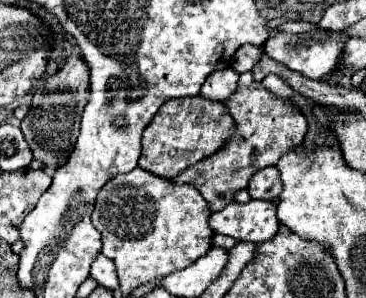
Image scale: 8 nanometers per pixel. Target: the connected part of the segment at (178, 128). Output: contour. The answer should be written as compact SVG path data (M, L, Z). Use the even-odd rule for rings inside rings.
M202 95L170 99L158 109L150 125L144 129L138 167L154 175L174 179L192 163L202 161L204 157L210 157L218 149L222 149L226 139L230 139L234 133L236 125L234 119L228 115L224 103L204 99Z

